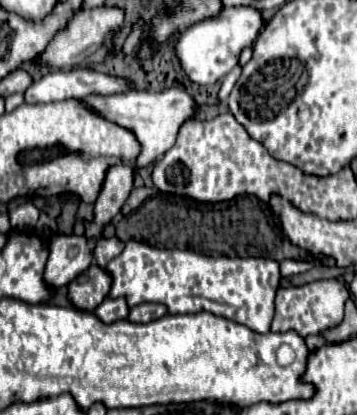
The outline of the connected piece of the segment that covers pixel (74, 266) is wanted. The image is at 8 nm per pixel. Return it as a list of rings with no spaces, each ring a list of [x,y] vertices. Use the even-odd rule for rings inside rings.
[[[58,234],[50,242],[50,254],[44,270],[44,284],[48,284],[48,288],[68,286],[90,264],[92,264],[92,252],[88,250],[84,236]]]

